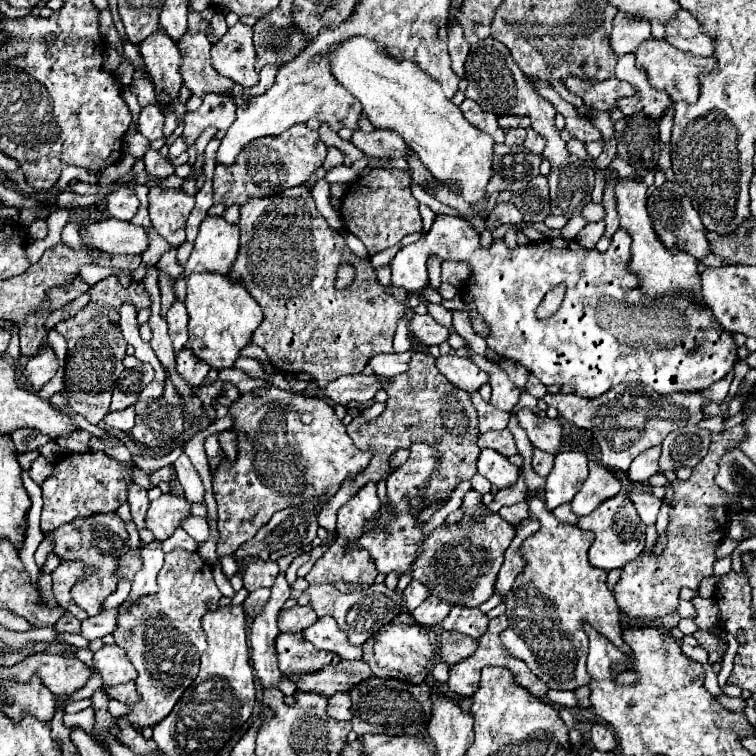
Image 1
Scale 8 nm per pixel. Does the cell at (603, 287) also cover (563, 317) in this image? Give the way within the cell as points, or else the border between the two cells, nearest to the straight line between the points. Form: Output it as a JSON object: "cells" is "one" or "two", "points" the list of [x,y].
{"cells":"one","points":[[579,302],[574,313],[563,316]]}

